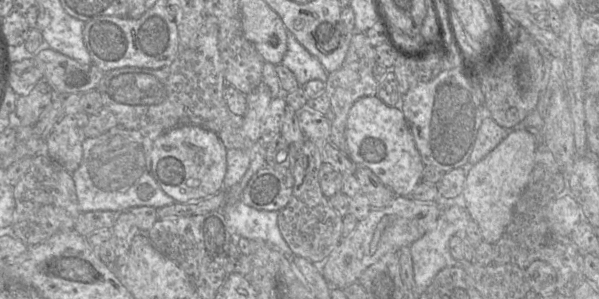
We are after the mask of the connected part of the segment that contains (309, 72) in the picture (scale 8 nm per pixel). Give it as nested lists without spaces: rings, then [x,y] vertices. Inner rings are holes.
[[[289,31],[287,50],[281,64],[294,73],[301,87],[311,80],[320,80],[325,83],[329,75],[321,62],[310,54]]]

